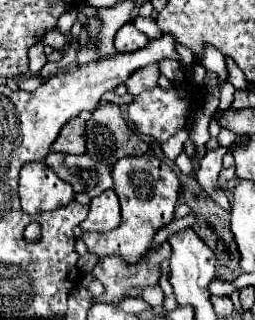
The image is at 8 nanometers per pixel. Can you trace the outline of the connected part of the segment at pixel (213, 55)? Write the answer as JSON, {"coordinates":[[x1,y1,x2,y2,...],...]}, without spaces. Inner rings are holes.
{"coordinates":[[203,48,203,60,199,62,201,66,213,70,219,74,219,82,225,82,227,80,227,70,225,70,225,56,217,50,217,48]]}

